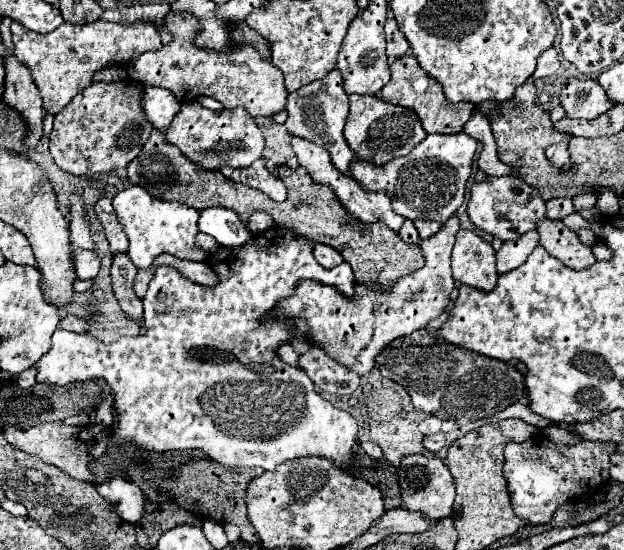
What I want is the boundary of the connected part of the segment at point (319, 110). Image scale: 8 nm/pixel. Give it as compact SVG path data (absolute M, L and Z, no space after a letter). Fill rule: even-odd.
M332 70L324 80L308 84L294 94L288 94L286 112L288 112L288 120L284 122L284 126L288 128L288 132L292 136L310 140L310 142L326 148L332 154L334 166L342 174L348 174L348 164L354 158L354 152L348 148L344 134L342 134L342 128L344 128L344 122L348 116L348 94L342 88L342 78L340 78L338 70Z

